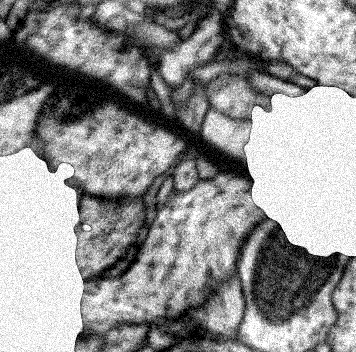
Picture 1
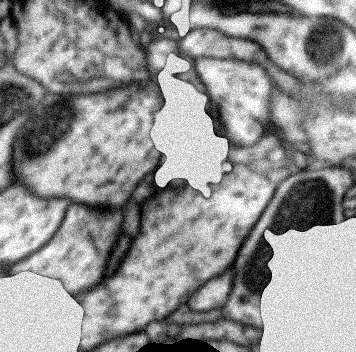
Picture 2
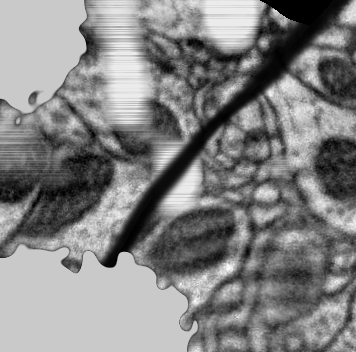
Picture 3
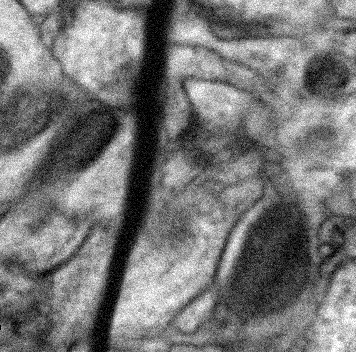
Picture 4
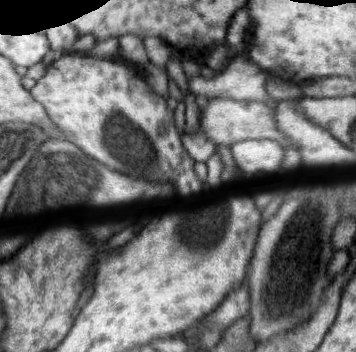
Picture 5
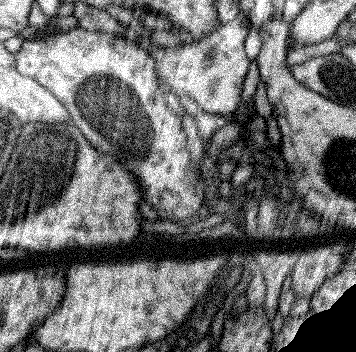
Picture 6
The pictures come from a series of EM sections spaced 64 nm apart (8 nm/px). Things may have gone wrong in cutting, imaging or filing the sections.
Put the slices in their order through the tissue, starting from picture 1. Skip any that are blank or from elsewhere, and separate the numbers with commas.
1, 2, 4, 5, 3, 6

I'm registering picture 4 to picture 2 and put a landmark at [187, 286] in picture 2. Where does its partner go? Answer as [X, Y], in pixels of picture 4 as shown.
[169, 305]

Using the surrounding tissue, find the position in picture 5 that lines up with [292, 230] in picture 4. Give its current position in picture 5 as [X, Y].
[318, 226]

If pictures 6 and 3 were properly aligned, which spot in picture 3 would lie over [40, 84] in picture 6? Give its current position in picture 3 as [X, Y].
[72, 110]

